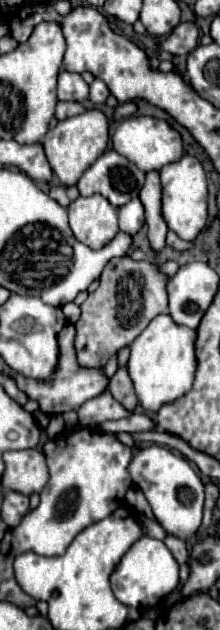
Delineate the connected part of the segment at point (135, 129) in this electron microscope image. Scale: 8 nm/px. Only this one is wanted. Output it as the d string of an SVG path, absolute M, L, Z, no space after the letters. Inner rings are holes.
M153 116L125 118L115 128L111 142L115 152L121 152L121 156L125 156L127 160L133 160L133 164L137 164L137 168L141 168L143 172L161 170L165 164L173 164L173 160L181 160L181 156L185 154L181 134L175 128L171 128L165 120L153 118Z

